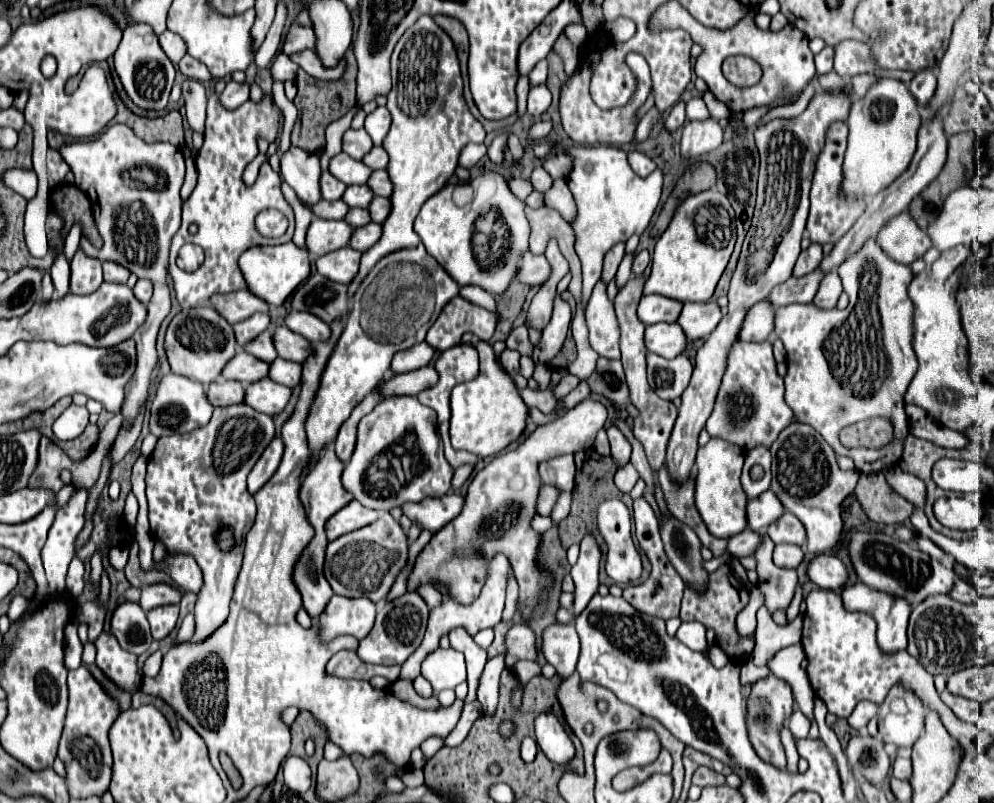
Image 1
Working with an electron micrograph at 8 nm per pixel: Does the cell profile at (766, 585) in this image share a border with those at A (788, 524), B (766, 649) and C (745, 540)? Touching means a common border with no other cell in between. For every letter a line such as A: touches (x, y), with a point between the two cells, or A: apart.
A: touches (769, 537)
B: touches (768, 609)
C: touches (761, 544)

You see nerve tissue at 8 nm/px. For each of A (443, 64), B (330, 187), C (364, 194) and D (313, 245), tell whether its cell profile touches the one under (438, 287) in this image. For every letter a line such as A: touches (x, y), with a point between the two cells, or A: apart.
A: touches (379, 260)
B: apart
C: apart
D: apart

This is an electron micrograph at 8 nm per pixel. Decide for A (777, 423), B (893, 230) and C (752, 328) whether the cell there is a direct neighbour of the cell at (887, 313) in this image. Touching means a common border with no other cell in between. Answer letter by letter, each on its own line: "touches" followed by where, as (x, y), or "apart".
A: touches (786, 399)
B: touches (887, 254)
C: touches (774, 322)

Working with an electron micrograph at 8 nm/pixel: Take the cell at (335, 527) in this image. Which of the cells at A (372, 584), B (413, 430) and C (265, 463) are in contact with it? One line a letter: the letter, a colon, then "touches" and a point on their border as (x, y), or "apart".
A: touches (357, 528)
B: touches (367, 506)
C: apart

